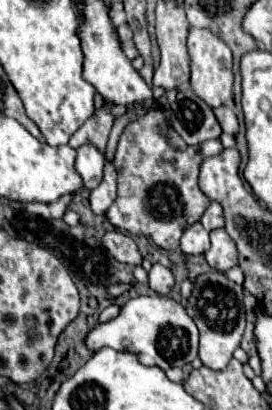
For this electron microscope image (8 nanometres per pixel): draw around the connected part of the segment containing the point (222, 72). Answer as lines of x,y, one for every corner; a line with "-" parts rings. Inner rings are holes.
192,27
188,35
188,55
190,55
190,85
192,91
204,99
210,107
220,107
232,99
232,51
208,29

